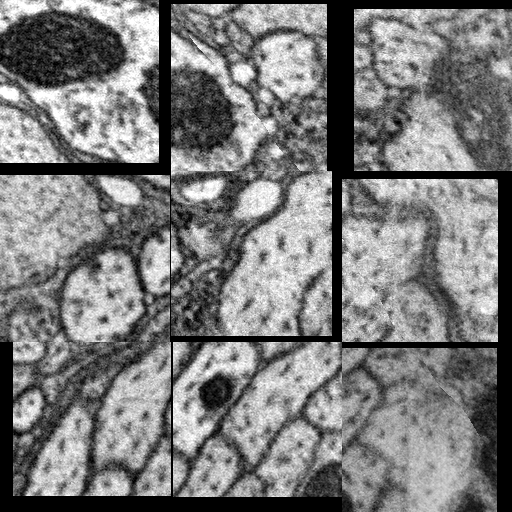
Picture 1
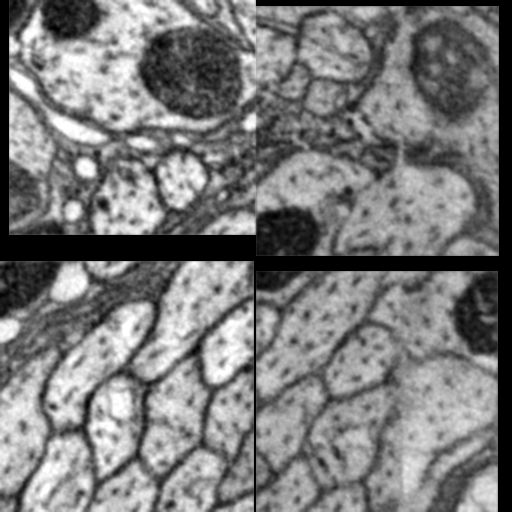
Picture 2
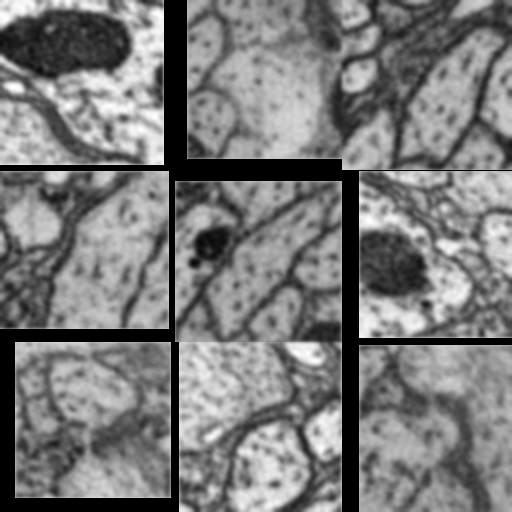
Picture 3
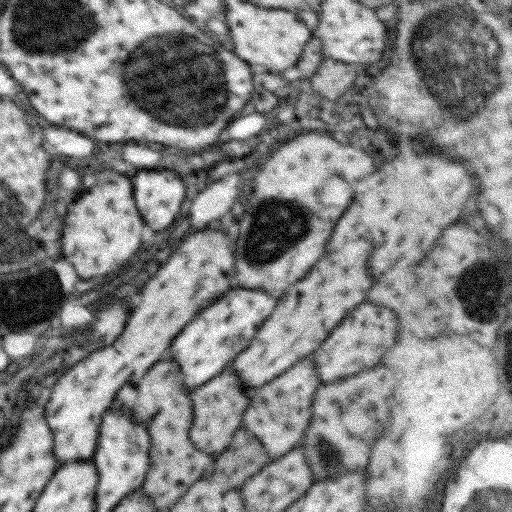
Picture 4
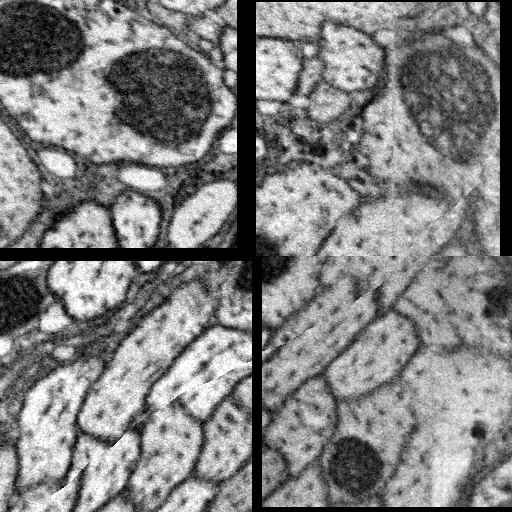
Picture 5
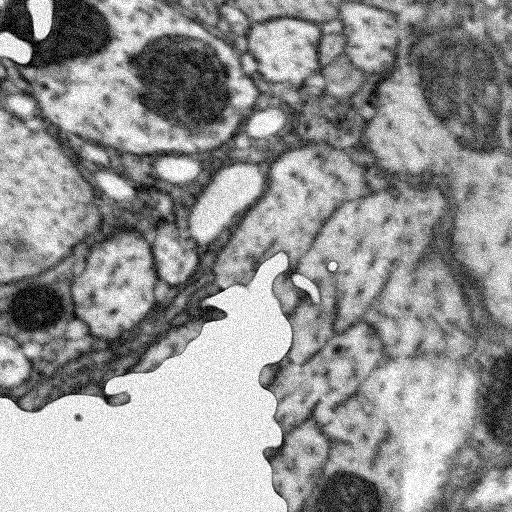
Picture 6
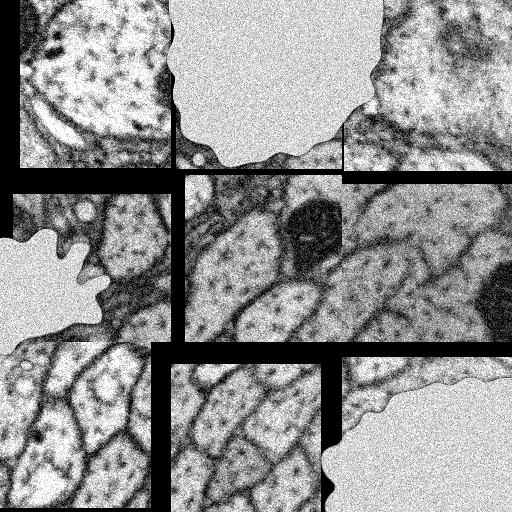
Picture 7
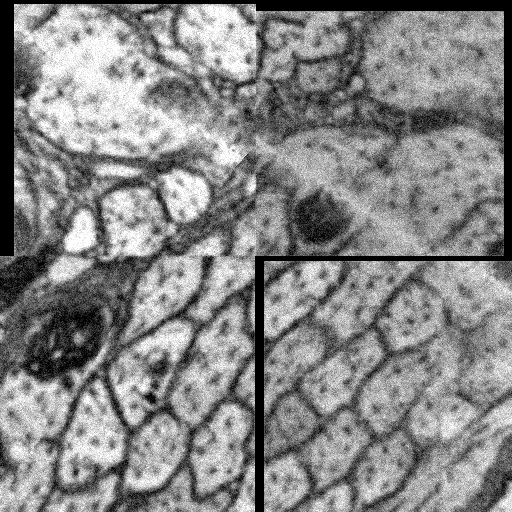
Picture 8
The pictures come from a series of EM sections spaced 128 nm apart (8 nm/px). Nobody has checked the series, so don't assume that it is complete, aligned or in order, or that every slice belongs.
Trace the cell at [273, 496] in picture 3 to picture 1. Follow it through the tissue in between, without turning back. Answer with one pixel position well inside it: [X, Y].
[102, 304]

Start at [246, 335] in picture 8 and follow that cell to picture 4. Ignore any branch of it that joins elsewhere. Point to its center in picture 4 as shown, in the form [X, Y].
[181, 452]

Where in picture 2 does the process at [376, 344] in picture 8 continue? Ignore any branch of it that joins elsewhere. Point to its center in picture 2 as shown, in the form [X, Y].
[280, 428]

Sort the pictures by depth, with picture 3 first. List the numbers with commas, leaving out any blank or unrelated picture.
3, 1, 6, 5, 4, 2, 7, 8

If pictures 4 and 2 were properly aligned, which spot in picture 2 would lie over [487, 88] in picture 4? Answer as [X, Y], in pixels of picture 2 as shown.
[483, 109]

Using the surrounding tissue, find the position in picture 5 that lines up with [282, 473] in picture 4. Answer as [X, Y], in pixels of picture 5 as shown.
[308, 475]

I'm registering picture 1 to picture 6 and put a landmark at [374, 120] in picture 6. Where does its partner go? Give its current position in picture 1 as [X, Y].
[392, 133]

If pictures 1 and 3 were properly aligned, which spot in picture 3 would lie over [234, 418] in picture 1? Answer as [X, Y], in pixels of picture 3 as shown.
[229, 263]

